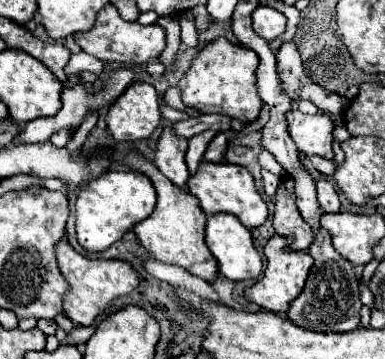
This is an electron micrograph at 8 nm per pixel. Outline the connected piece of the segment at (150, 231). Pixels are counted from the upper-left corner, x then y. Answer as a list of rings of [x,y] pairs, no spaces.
[[[130,152],[120,162],[124,166],[128,166],[130,170],[146,174],[152,180],[152,184],[156,188],[156,194],[158,194],[158,202],[156,202],[154,212],[146,220],[142,220],[134,226],[134,234],[140,240],[140,244],[156,260],[160,260],[164,264],[182,266],[190,274],[196,274],[196,276],[204,278],[206,282],[210,282],[216,276],[218,266],[216,266],[216,260],[212,258],[208,246],[204,244],[206,214],[202,212],[202,208],[198,204],[198,198],[194,198],[190,192],[184,192],[182,188],[174,186],[174,182],[170,182],[164,174],[160,174],[160,170],[148,158],[144,158],[140,152]]]

